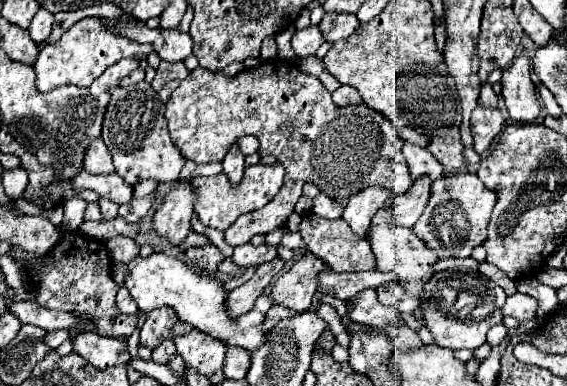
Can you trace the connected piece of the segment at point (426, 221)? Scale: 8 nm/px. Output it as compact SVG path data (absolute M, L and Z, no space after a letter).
M456 173L446 175L432 183L430 201L416 221L416 235L426 239L426 243L444 257L470 257L472 247L482 245L486 239L486 225L490 221L492 207L498 199L498 193L488 189L476 173Z

